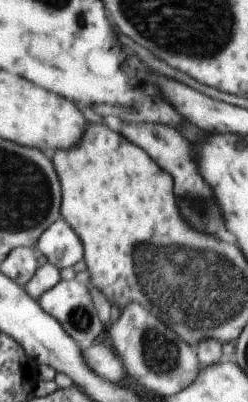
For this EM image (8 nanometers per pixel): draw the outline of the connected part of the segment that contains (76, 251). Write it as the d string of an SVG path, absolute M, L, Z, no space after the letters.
M60 219L53 224L37 246L40 254L59 268L73 267L86 258L86 246L77 230L66 219Z

